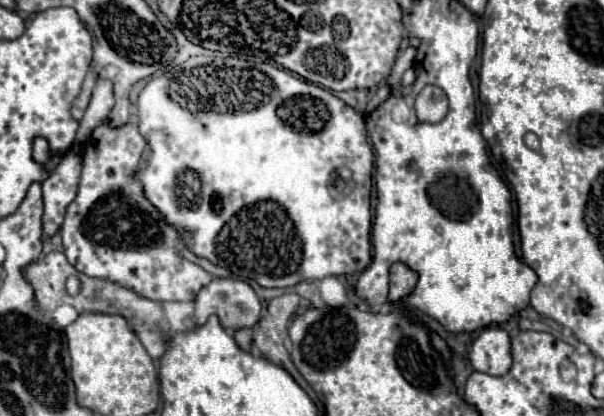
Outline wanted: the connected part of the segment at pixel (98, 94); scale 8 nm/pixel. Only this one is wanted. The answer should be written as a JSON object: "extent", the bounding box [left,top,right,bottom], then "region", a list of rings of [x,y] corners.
{"extent":[77,78,115,144],"region":[[[99,78],[97,84],[95,84],[91,102],[89,102],[89,106],[85,110],[85,116],[79,122],[79,130],[77,130],[77,142],[79,144],[89,138],[89,134],[93,132],[95,126],[99,126],[99,124],[103,124],[107,120],[113,104],[115,104],[113,82],[107,80],[107,78]]]}

